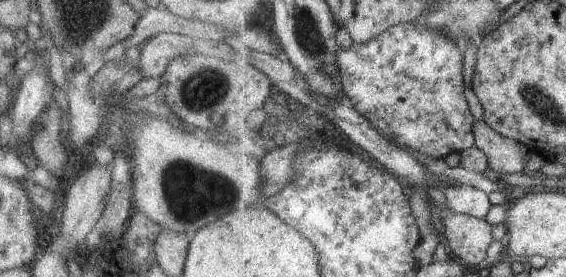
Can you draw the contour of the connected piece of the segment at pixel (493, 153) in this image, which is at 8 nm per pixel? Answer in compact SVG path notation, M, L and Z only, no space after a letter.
M484 119L477 121L475 127L477 146L487 154L489 168L498 175L521 173L526 174L526 163L531 151L518 141L503 137L497 133Z

